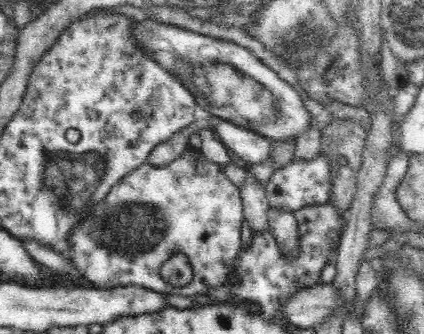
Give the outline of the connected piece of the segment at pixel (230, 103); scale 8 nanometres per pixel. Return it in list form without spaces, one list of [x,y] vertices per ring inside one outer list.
[[[146,19],[131,25],[128,29],[133,43],[140,51],[146,52],[149,59],[155,61],[167,73],[177,79],[190,91],[196,103],[209,111],[210,115],[234,122],[235,125],[246,126],[273,141],[293,141],[297,135],[309,129],[312,118],[305,109],[301,96],[286,81],[277,76],[277,72],[265,67],[259,57],[251,50],[241,47],[225,39],[217,39],[207,35],[199,35],[176,25],[161,23],[159,20]]]

